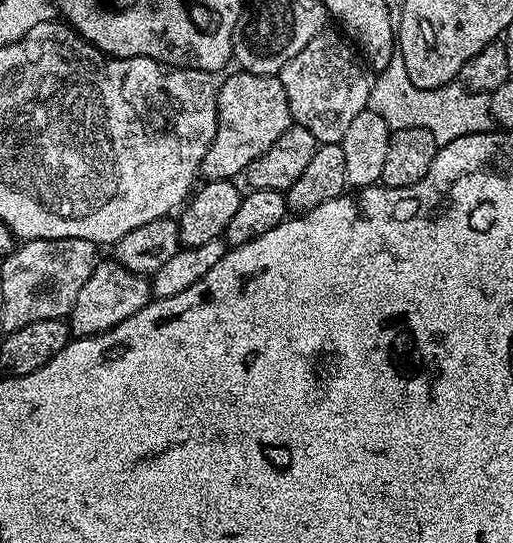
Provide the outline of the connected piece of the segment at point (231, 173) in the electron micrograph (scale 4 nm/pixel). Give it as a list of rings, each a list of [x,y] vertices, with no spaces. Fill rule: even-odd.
[[[235,72],[226,82],[218,85],[218,130],[200,168],[201,176],[206,181],[229,181],[241,178],[252,163],[252,159],[264,155],[264,151],[268,151],[268,147],[272,147],[272,143],[276,143],[276,139],[280,139],[280,135],[284,135],[284,131],[288,131],[292,124],[288,95],[284,95],[284,87],[277,76]]]

